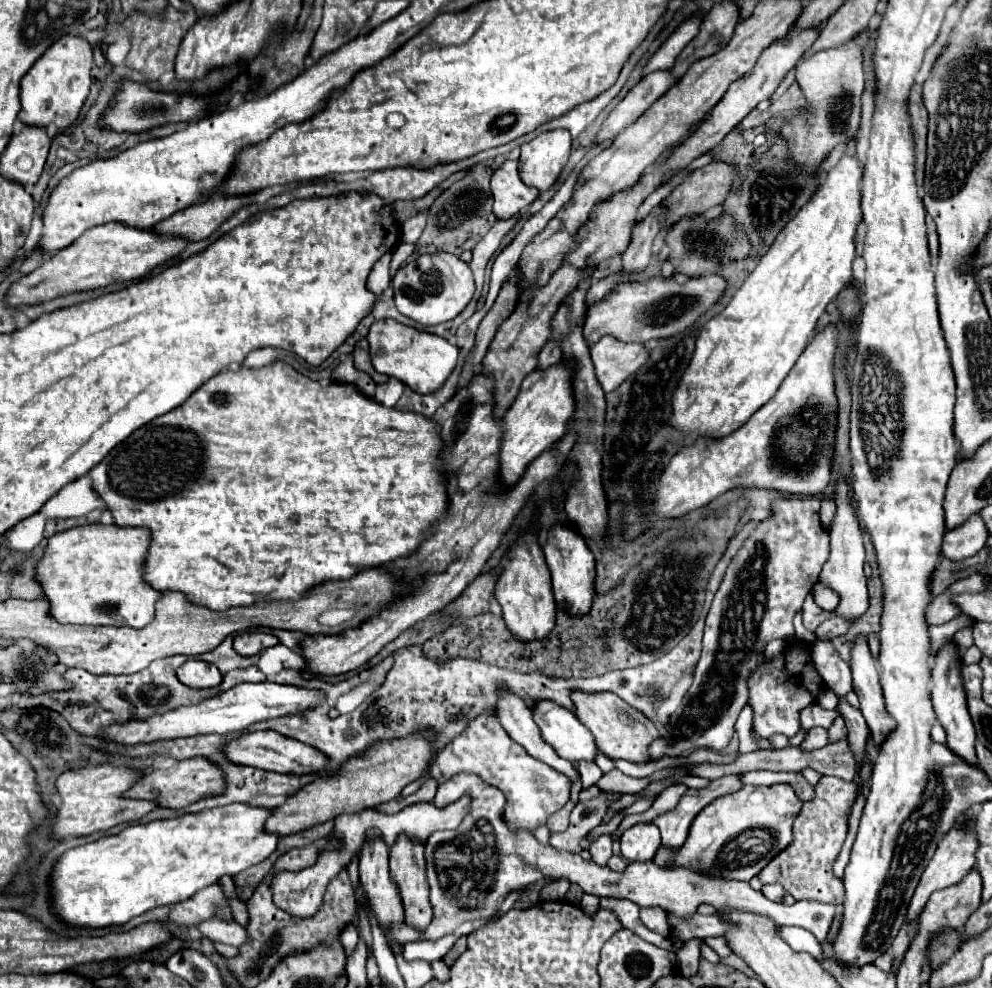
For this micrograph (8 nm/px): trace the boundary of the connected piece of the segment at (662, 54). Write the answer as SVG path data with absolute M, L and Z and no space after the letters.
M692 18L692 20L686 20L662 46L660 50L648 60L646 68L644 68L644 74L648 72L654 72L654 70L670 70L674 66L674 60L678 56L678 52L682 52L682 48L696 36L698 32L698 26L700 26L700 18Z

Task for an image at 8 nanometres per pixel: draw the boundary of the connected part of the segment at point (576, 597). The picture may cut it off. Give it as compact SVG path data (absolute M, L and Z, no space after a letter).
M556 524L548 532L544 556L546 556L546 564L550 568L550 574L552 574L552 588L554 588L556 602L566 606L572 616L584 616L586 612L590 612L590 604L596 596L596 590L594 590L596 568L594 568L594 554L586 546L584 538L580 534L576 534L572 528Z

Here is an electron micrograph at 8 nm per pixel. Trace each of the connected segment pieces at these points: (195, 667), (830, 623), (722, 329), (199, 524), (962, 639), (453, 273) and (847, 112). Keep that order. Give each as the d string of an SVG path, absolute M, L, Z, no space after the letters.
M188 660L178 668L178 680L190 688L216 688L222 682L222 674L214 664L202 660Z
M834 616L834 618L826 620L826 622L822 622L822 624L816 628L816 632L814 632L814 634L816 634L818 638L834 638L834 636L846 634L848 626L850 626L850 620Z
M844 154L840 158L840 162L826 172L826 178L824 178L824 184L812 194L810 202L806 202L806 206L802 206L798 210L798 214L794 216L794 220L790 220L790 224L786 224L786 228L782 228L782 232L776 236L774 244L768 248L768 252L760 258L758 266L754 268L754 272L744 280L744 284L740 286L740 290L734 294L734 298L730 300L730 304L716 316L712 318L710 322L704 324L698 340L696 340L696 350L694 350L694 356L678 384L678 390L674 392L674 398L672 398L672 408L674 408L674 414L670 418L670 424L686 434L694 434L698 430L698 436L710 436L710 438L720 438L720 436L726 436L730 432L734 432L736 428L740 428L760 406L764 406L778 390L778 386L782 384L782 380L788 376L788 372L792 370L792 366L796 364L796 360L800 358L800 354L804 352L808 340L812 338L814 334L814 328L816 328L816 322L818 318L822 316L822 312L826 310L826 306L844 290L846 284L850 284L852 280L852 262L856 258L856 228L860 224L860 184L862 180L862 166L860 166L860 160L856 154Z
M276 360L268 366L262 368L246 368L240 366L236 370L226 370L220 372L218 376L212 376L206 384L202 384L202 388L198 388L198 392L194 392L190 396L190 400L186 400L186 404L180 404L178 408L170 410L164 416L154 418L150 424L138 428L130 438L126 438L122 444L118 444L116 448L110 450L110 454L106 456L106 460L102 460L98 466L94 466L90 470L92 476L92 488L94 492L108 504L108 510L114 516L114 524L116 526L144 526L152 530L152 544L148 550L148 558L146 558L146 582L150 582L154 588L164 590L178 590L184 592L194 604L204 604L212 610L226 610L226 608L236 608L236 606L246 606L246 604L256 604L258 600L298 600L298 596L302 596L302 592L308 592L308 588L316 588L318 584L324 584L326 580L348 580L350 576L356 576L362 570L368 568L378 568L384 564L390 564L398 558L406 558L410 554L414 554L414 550L418 550L422 546L422 542L426 538L430 538L430 532L434 528L434 522L440 520L442 516L446 516L448 510L448 480L446 480L446 462L438 456L444 448L444 442L440 440L440 428L432 418L426 418L422 414L416 414L412 410L398 410L398 408L388 408L380 402L376 402L374 398L362 394L354 384L340 384L340 382L330 382L330 384L322 384L316 380L310 380L308 376L296 372L290 364Z
M970 627L957 631L956 634L954 634L954 638L956 638L958 646L960 646L960 652L964 652L968 646L973 645L972 630Z
M436 252L436 254L424 254L408 264L404 264L394 280L394 302L396 308L420 322L420 324L442 324L448 322L452 318L456 318L472 300L474 296L474 276L470 272L470 266L466 262L462 262L458 256L454 254L446 254L446 252Z
M868 30L840 48L820 50L808 60L800 60L796 66L796 80L810 100L808 110L794 116L782 128L782 134L790 140L790 156L806 172L816 172L816 166L838 146L856 136L860 122L860 94L864 90L862 72L862 48L868 40Z

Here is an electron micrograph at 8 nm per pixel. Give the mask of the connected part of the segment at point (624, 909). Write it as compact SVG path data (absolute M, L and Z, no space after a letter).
M600 898L600 906L602 908L612 908L614 912L618 912L618 918L620 918L620 922L622 922L622 926L624 928L628 928L628 930L632 930L634 934L638 934L642 940L646 940L646 942L650 942L650 944L656 944L656 946L660 946L660 948L666 948L666 950L678 950L680 946L682 946L682 942L678 940L678 938L664 938L664 936L658 936L658 934L654 934L652 930L648 930L642 922L640 922L640 916L638 916L638 912L640 912L640 908L638 908L638 904L634 904L634 902L630 902L630 900L614 900L614 898Z

